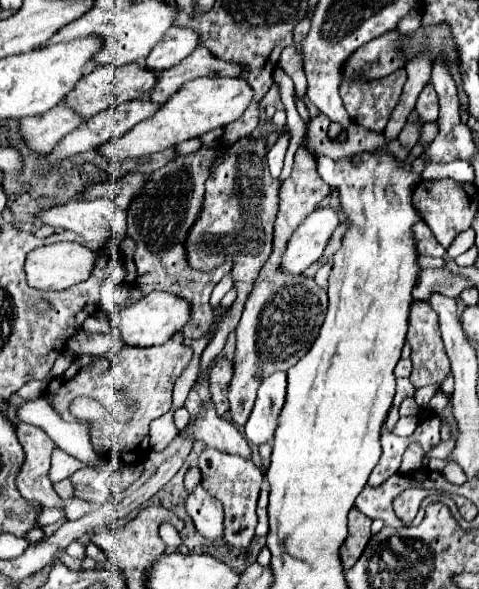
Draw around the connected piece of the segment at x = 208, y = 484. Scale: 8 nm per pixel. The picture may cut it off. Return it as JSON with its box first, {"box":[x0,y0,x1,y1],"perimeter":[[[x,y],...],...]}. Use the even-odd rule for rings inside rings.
{"box":[199,448,263,550],"perimeter":[[[205,448],[199,454],[199,470],[201,470],[201,484],[203,488],[217,498],[223,504],[225,510],[225,546],[235,548],[235,550],[249,550],[249,544],[255,536],[255,524],[257,524],[257,496],[263,484],[263,472],[253,464],[249,458],[241,458],[235,454],[225,454],[215,448]]]}

